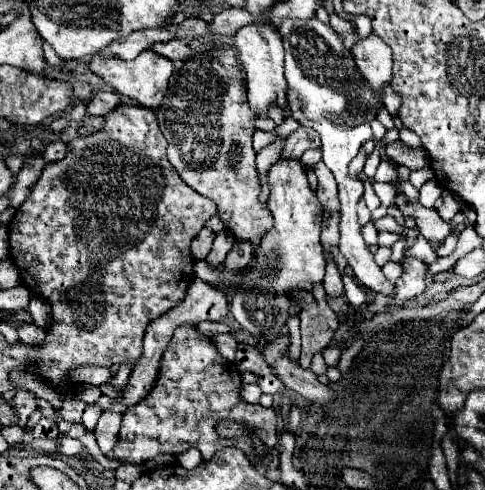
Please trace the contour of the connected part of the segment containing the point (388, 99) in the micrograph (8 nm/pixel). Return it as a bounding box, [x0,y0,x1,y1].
[381,84,399,116]

